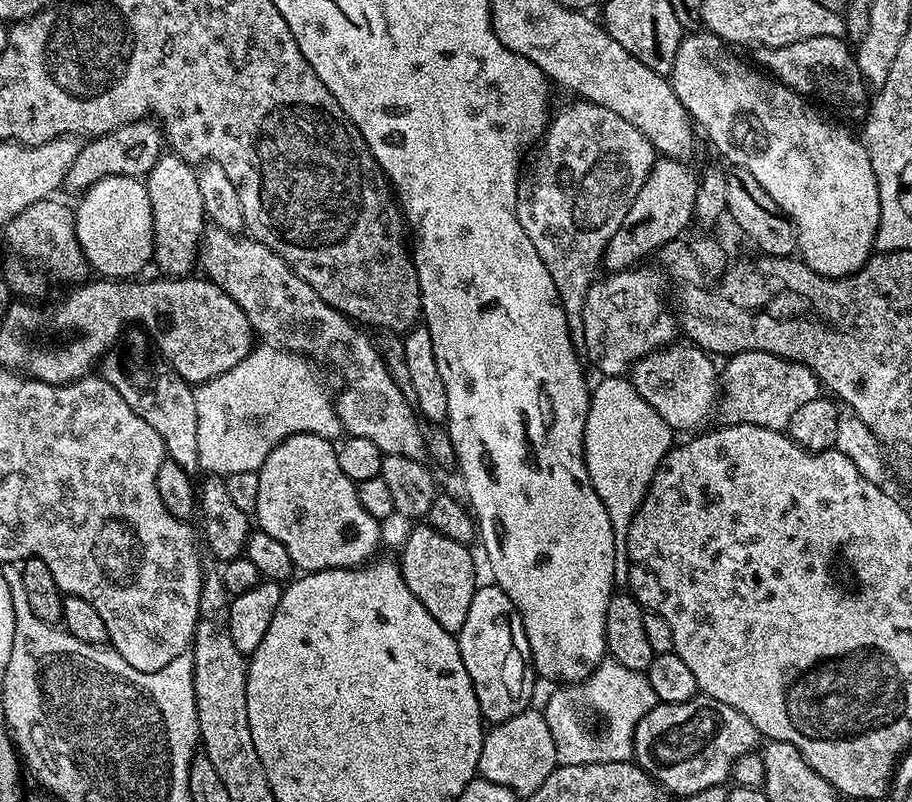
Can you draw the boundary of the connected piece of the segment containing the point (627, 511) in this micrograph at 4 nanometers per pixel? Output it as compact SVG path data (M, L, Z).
M605 376L599 382L601 384L597 388L595 385L591 389L588 401L588 417L584 427L584 461L586 462L586 470L590 474L590 482L598 494L598 498L602 498L602 506L606 506L606 514L610 514L610 526L614 530L616 557L614 558L612 579L617 585L624 586L628 582L630 522L646 498L654 474L670 447L668 439L674 436L674 432L666 422L662 422L658 410L654 410L654 406L650 406L650 402L646 402L646 398L642 398L642 394L638 394L631 379L624 376Z

